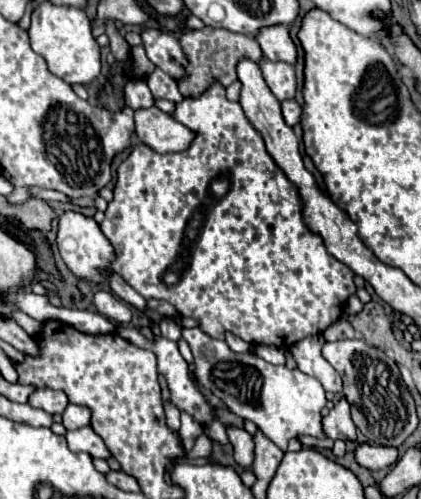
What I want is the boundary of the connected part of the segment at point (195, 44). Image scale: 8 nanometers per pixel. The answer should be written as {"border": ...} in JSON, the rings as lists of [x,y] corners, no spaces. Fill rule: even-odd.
{"border":[[[203,27],[199,31],[185,31],[179,39],[185,59],[187,59],[187,67],[185,67],[185,77],[179,79],[179,91],[183,95],[199,95],[203,93],[213,79],[217,79],[223,87],[231,85],[237,79],[237,63],[243,59],[251,59],[251,61],[259,61],[263,57],[259,43],[249,37],[249,35],[241,35],[241,33],[231,33],[227,29],[213,29],[213,27]]]}

